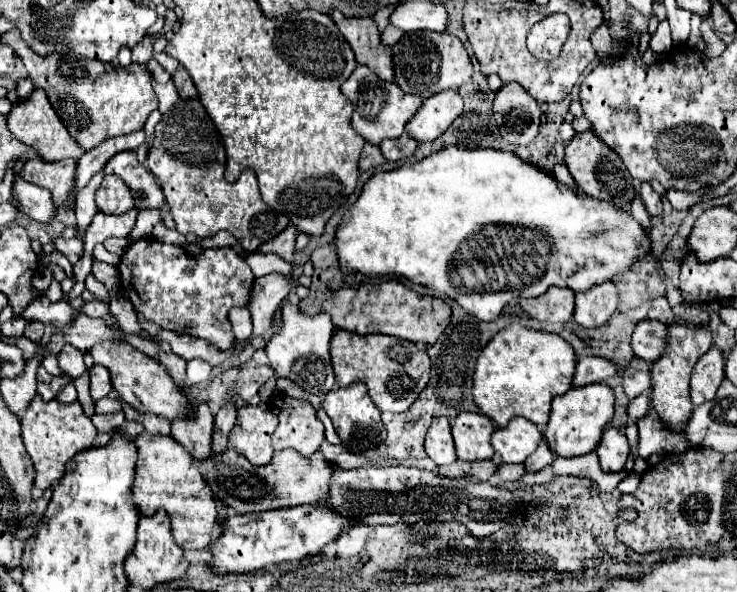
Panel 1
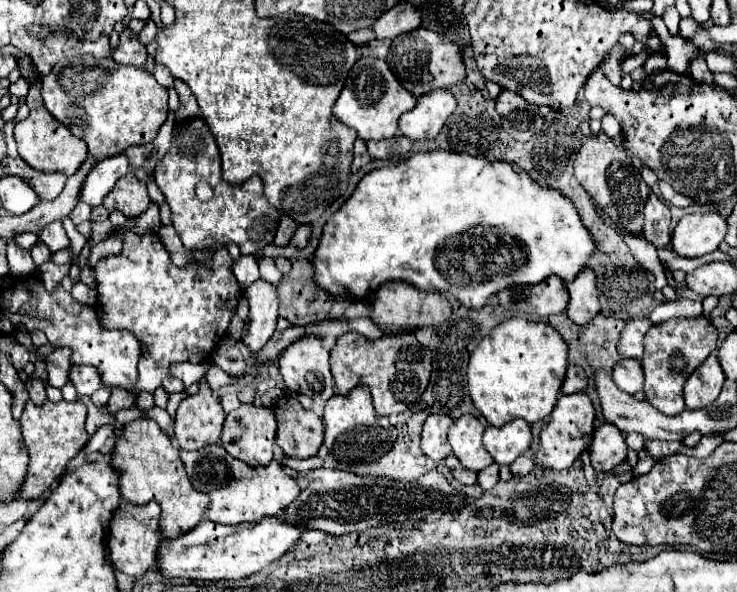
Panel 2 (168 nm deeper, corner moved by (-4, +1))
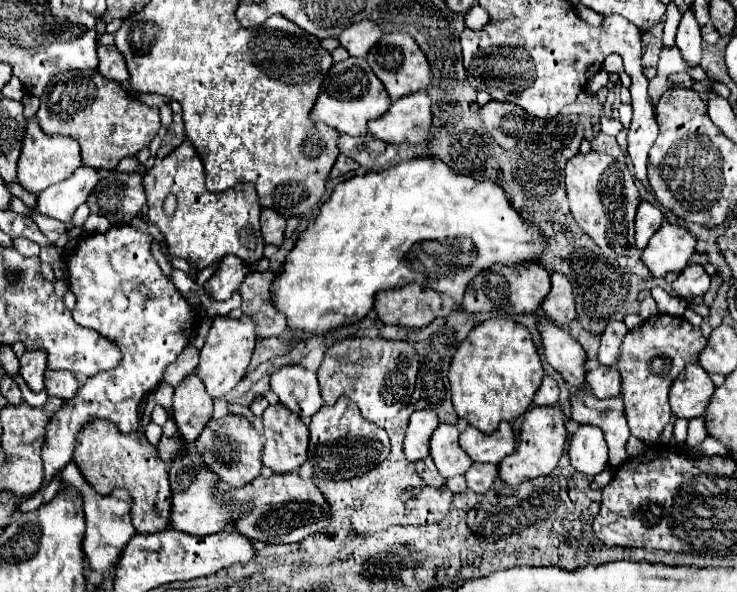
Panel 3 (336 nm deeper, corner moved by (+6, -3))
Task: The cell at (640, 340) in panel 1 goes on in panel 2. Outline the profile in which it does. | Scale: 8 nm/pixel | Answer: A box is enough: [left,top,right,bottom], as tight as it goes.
[619,318,653,358]

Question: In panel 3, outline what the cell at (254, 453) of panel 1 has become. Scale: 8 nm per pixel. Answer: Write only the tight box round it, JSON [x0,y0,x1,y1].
[195,416,263,488]

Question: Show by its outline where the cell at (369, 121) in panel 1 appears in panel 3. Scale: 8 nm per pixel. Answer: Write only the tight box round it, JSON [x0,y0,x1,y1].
[309,56,391,136]

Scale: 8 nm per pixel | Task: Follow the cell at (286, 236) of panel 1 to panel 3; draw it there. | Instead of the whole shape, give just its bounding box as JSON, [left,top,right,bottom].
[261,208,285,244]

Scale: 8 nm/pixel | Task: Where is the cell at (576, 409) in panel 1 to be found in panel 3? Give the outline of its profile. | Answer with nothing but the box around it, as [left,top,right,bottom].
[497,408,565,486]

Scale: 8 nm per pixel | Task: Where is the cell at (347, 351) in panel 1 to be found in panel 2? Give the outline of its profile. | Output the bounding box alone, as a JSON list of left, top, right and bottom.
[331,332,431,416]

